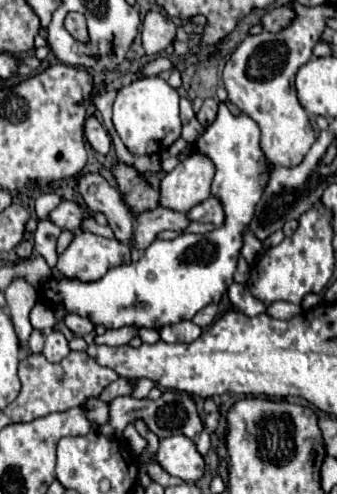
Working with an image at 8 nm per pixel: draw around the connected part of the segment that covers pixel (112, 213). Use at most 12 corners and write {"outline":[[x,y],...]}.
{"outline":[[101,175],[79,179],[91,213],[103,213],[115,239],[133,235],[131,213],[121,193]]}

